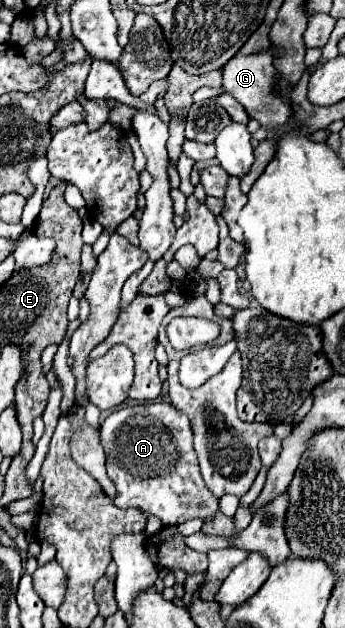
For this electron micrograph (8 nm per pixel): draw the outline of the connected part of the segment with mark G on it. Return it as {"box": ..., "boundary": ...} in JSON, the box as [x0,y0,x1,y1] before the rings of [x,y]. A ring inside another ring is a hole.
{"box":[223,52,291,128],"boundary":[[[267,52],[237,54],[223,68],[223,88],[225,88],[225,92],[229,92],[245,108],[249,118],[255,118],[263,128],[273,128],[277,124],[285,124],[289,114],[291,114],[289,104],[273,94],[273,76],[275,76],[273,56],[267,54]]]}

